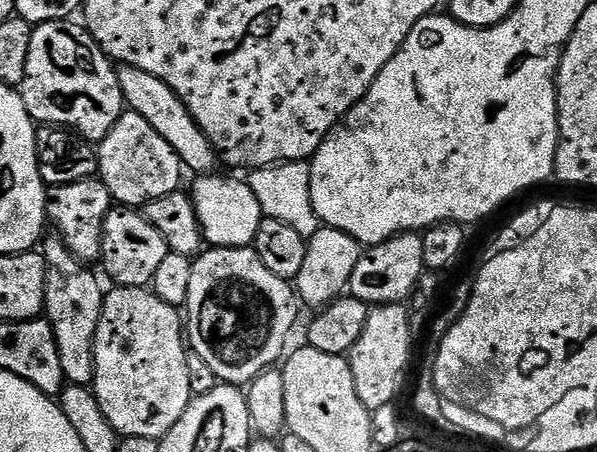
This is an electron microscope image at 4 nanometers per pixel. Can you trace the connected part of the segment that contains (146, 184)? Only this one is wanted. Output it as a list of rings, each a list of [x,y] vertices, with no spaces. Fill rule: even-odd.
[[[126,110],[115,121],[111,133],[97,147],[97,170],[109,194],[118,204],[134,209],[144,208],[145,204],[155,201],[155,197],[167,197],[167,193],[178,190],[181,184],[183,164],[175,153],[139,113]]]

